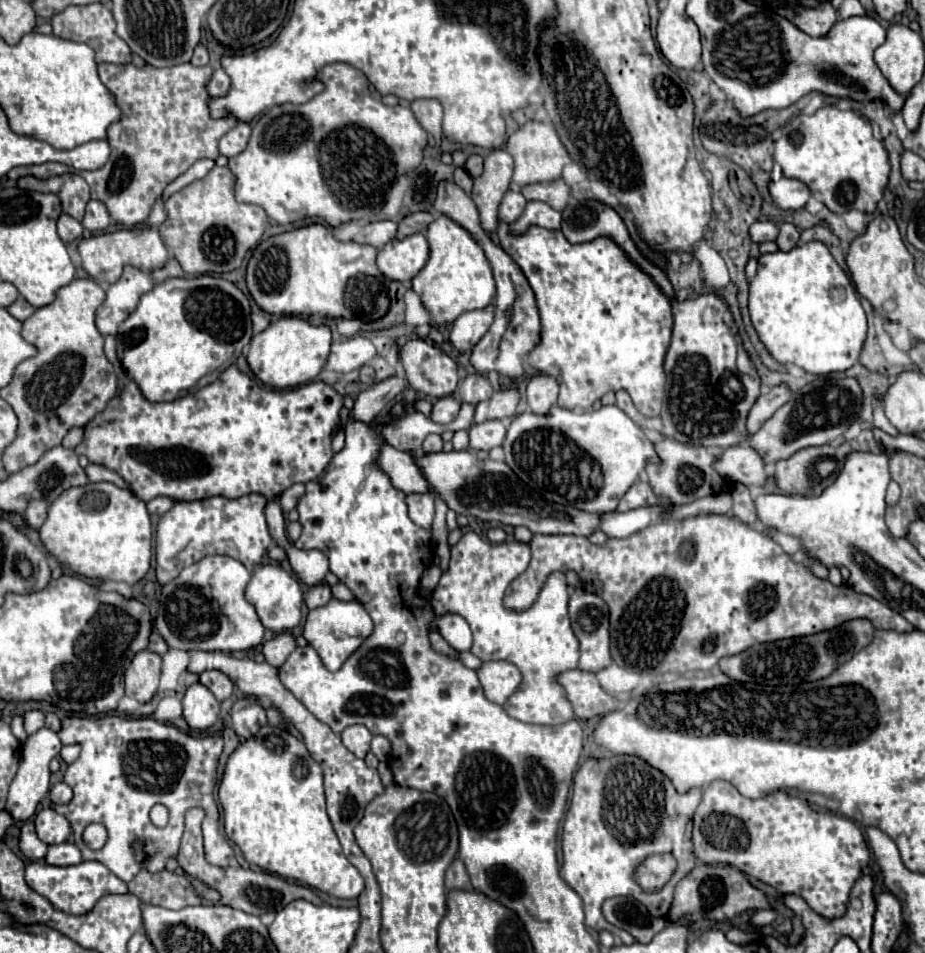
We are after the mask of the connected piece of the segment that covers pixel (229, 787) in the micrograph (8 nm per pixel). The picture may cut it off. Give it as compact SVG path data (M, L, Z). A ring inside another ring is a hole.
M275 727L275 731L265 729L261 739L259 737L245 739L229 755L217 795L223 807L225 833L241 849L243 857L249 863L257 867L265 867L263 871L267 873L275 873L285 879L299 881L303 885L315 887L339 899L359 897L359 893L365 887L365 881L343 855L339 839L325 813L321 765L309 755L305 743L297 735Z

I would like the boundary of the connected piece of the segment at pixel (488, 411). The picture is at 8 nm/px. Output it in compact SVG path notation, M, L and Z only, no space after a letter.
M517 387L495 391L491 399L481 401L475 409L475 423L489 421L489 419L503 419L513 417L517 413L517 403L521 399L521 393Z

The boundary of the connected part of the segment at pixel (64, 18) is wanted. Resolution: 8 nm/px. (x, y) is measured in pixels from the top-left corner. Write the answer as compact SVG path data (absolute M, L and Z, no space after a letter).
M91 3L83 7L67 7L65 11L57 13L51 19L53 35L69 41L79 41L95 51L97 63L129 63L131 61L131 49L123 39L115 35L115 19L109 9L105 9L101 3Z

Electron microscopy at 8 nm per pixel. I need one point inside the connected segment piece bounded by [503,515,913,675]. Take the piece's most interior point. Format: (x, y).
(683, 593)

